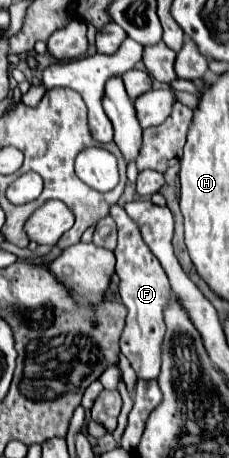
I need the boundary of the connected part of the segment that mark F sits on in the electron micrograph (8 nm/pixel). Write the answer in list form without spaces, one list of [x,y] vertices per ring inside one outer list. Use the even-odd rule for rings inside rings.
[[[113,205],[111,217],[115,219],[117,231],[119,231],[119,239],[115,247],[117,275],[121,279],[119,293],[121,293],[123,305],[127,307],[127,325],[119,341],[121,353],[131,361],[139,379],[157,379],[161,373],[161,345],[163,345],[163,335],[165,335],[163,311],[173,301],[171,285],[159,259],[145,245],[137,223],[125,213],[125,209],[119,205]]]

